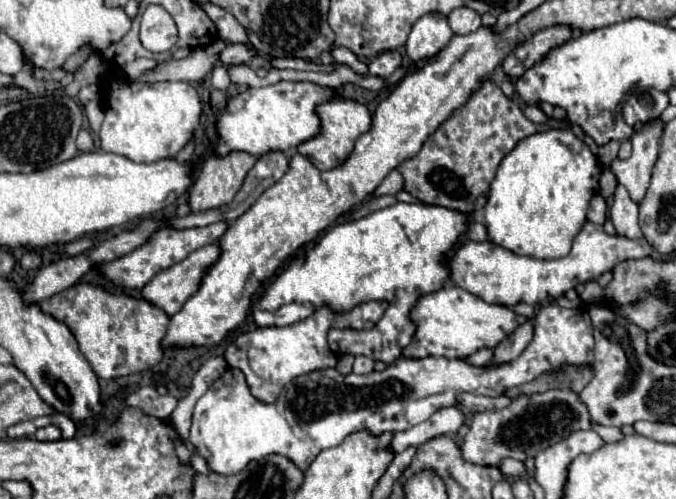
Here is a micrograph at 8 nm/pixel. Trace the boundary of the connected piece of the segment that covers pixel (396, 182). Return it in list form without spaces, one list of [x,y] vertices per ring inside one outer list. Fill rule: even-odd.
[[[392,170],[392,172],[384,178],[384,182],[374,190],[374,196],[386,196],[386,194],[396,196],[402,188],[404,188],[404,178],[402,178],[402,174],[400,174],[398,170]]]

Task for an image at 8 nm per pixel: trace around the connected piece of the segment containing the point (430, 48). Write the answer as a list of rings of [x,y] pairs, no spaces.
[[[426,14],[414,26],[406,42],[406,54],[412,62],[438,54],[454,36],[448,18],[442,14]]]

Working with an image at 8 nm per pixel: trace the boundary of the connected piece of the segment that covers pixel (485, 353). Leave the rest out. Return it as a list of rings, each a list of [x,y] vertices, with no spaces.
[[[482,348],[482,350],[478,350],[476,354],[472,354],[472,356],[468,358],[468,362],[474,364],[474,366],[486,366],[486,364],[490,364],[492,360],[494,360],[494,348]]]

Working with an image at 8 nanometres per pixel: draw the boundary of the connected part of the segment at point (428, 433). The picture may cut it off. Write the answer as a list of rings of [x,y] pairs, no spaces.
[[[456,406],[436,410],[432,414],[432,418],[428,418],[426,422],[422,422],[418,426],[412,426],[410,430],[404,430],[402,434],[394,434],[392,442],[390,442],[390,450],[394,454],[400,454],[408,446],[418,446],[418,444],[422,444],[422,442],[426,442],[434,436],[456,434],[464,422],[466,422],[466,416]]]

